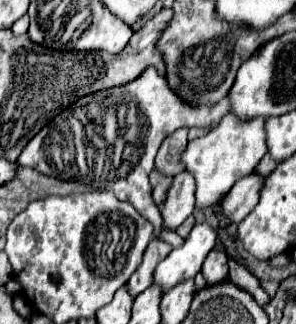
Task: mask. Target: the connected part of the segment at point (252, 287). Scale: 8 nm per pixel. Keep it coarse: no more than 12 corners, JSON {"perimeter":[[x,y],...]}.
{"perimeter":[[229,260],[233,282],[253,294],[259,304],[269,302],[251,272]]}

